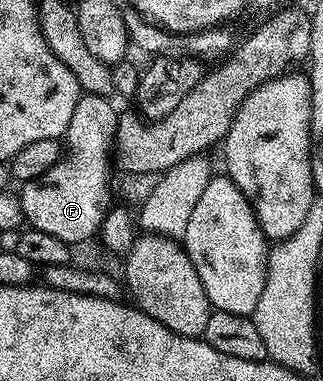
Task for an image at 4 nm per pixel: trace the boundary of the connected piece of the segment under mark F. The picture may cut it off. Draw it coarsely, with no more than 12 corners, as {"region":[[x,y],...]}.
{"region":[[81,95],[66,155],[19,189],[25,221],[68,245],[99,233],[118,111]]}

